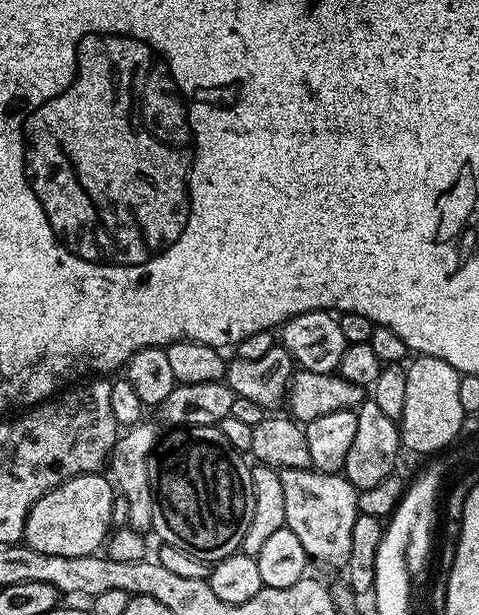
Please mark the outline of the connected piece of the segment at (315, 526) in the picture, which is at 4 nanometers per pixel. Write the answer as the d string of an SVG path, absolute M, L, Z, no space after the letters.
M311 467L308 469L284 469L280 472L280 484L284 486L284 515L286 516L286 528L298 536L304 551L310 557L311 562L319 561L330 569L345 570L348 563L348 555L352 552L352 526L358 518L358 494L342 473L320 473Z

